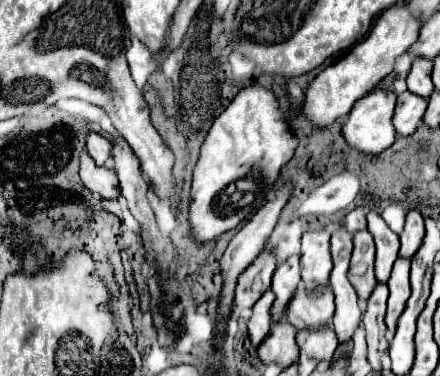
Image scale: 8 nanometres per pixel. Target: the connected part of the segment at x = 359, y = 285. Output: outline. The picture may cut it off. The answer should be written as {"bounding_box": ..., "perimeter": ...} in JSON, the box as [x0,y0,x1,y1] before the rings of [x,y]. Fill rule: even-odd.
{"bounding_box":[348,229,376,311],"perimeter":[[[362,229],[354,235],[354,253],[348,273],[358,297],[360,297],[360,309],[364,311],[366,299],[370,297],[376,277],[374,277],[374,237],[368,229]]]}

